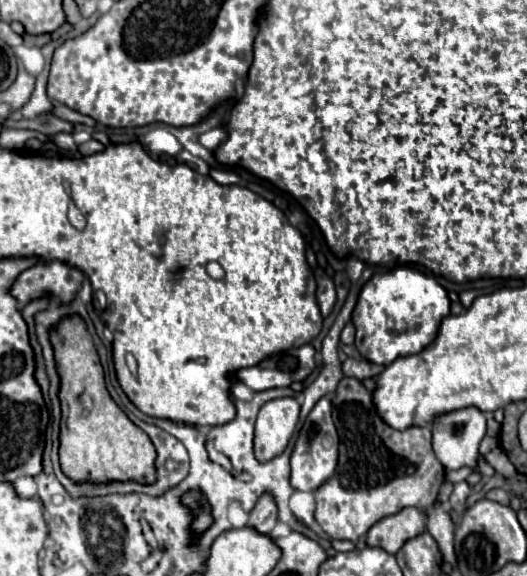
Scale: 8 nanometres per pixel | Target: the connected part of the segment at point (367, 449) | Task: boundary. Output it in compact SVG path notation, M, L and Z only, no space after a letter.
M343 377L333 395L333 421L337 425L341 445L339 445L339 467L335 475L315 491L315 521L331 539L349 539L357 543L367 529L371 529L383 517L395 515L409 505L431 507L437 501L441 483L445 481L445 469L435 459L431 447L431 427L411 427L407 431L395 431L375 413L371 393L361 385L359 379Z

